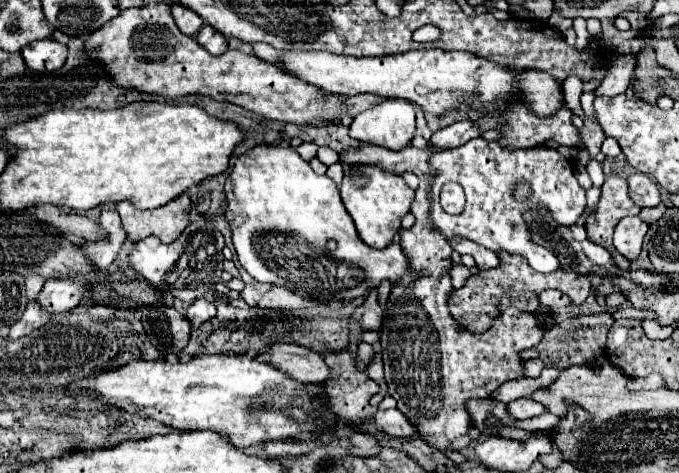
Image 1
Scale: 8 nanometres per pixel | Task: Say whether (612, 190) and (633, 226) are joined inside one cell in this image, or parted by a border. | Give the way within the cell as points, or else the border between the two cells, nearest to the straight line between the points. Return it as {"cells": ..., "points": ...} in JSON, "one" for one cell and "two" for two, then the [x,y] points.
{"cells":"two","points":[[629,262],[615,248],[613,233],[622,218],[629,215],[638,215]]}

